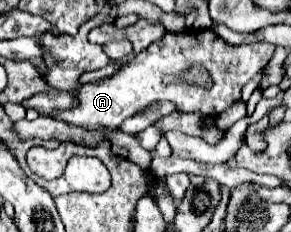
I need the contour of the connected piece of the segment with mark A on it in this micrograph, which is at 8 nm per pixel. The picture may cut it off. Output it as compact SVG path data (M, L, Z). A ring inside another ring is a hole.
M195 30L195 32L167 32L161 40L153 42L149 48L139 52L127 66L123 66L111 78L99 82L81 84L77 92L77 106L69 110L53 110L51 118L61 120L71 126L81 126L87 130L107 128L115 130L123 120L143 112L157 102L173 102L177 112L203 112L207 116L219 116L235 100L241 98L241 88L249 82L261 68L271 60L275 48L265 42L231 46L223 42L213 30ZM191 64L201 64L209 70L213 86L209 90L189 86L183 80L173 84L163 84L163 76L183 74Z

